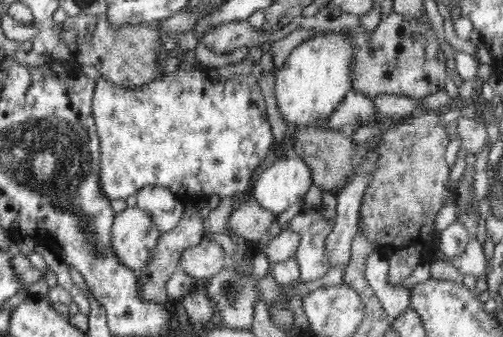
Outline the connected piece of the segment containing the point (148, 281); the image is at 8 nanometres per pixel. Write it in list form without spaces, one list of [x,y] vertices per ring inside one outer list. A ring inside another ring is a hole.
[[[185,214],[182,217],[181,222],[173,230],[169,232],[160,233],[160,236],[155,244],[155,248],[151,250],[149,257],[151,260],[147,262],[145,268],[137,270],[135,275],[137,275],[137,285],[139,285],[139,295],[141,299],[145,301],[153,301],[153,303],[161,303],[165,305],[172,302],[172,299],[168,296],[166,289],[167,281],[169,277],[179,268],[179,256],[183,254],[185,248],[191,248],[191,246],[197,246],[203,238],[203,232],[207,229],[206,220],[199,217],[197,214]]]

